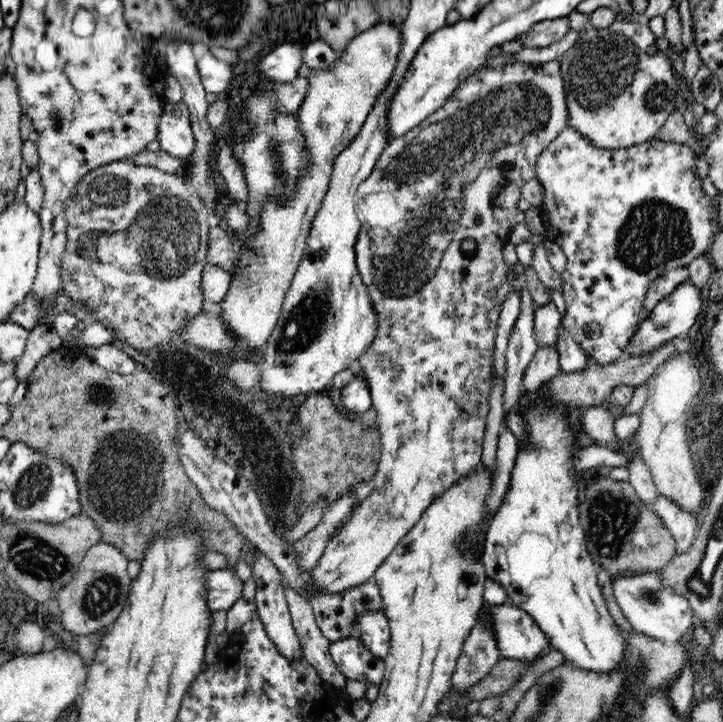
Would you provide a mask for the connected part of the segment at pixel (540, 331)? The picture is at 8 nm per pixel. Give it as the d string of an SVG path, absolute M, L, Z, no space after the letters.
M553 302L540 306L534 313L534 337L538 349L543 347L556 347L558 331L561 327L560 313Z

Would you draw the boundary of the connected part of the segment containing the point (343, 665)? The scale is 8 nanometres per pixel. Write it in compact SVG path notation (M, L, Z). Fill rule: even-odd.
M352 635L345 639L330 641L329 651L337 666L346 680L366 679L369 684L380 686L384 678L384 661L376 657L358 636Z

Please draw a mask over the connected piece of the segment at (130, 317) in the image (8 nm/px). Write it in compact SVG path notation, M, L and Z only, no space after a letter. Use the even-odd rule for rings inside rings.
M129 159L114 161L110 164L95 168L86 175L72 190L71 201L67 203L67 243L66 250L62 259L61 285L63 291L79 306L85 306L93 314L93 318L102 325L108 327L110 331L116 332L121 342L128 344L136 350L152 350L162 344L170 342L186 342L179 338L183 334L183 329L187 328L188 322L204 312L204 297L200 291L200 280L202 280L202 270L206 266L209 229L212 225L208 207L203 203L201 198L193 191L186 180L179 177L174 171L166 172L158 167L138 166Z

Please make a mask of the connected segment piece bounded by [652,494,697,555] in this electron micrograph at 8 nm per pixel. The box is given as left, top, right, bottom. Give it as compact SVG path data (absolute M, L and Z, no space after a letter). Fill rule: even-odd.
M659 494L656 496L652 509L656 516L660 517L664 526L671 531L675 540L675 554L681 555L686 552L692 546L696 536L697 516Z

